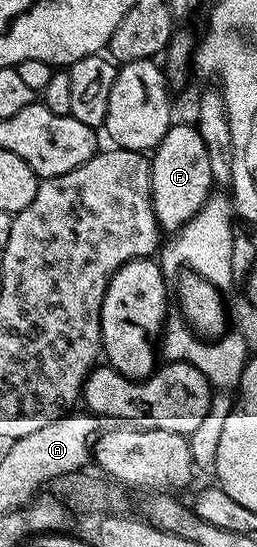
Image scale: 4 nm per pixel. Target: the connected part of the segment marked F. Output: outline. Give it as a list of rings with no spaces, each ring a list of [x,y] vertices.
[[[174,122],[167,129],[163,141],[152,152],[149,160],[151,169],[151,205],[155,209],[157,224],[162,232],[176,233],[180,231],[203,205],[214,190],[211,177],[211,165],[207,158],[207,145],[203,145],[203,137],[199,137],[196,126],[192,122]]]

